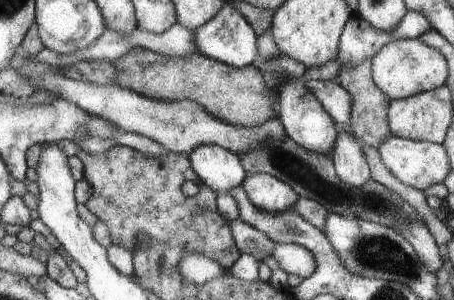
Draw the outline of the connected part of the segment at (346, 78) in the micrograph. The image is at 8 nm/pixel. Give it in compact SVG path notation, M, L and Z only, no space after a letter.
M367 57L363 63L359 63L357 67L351 65L351 63L345 63L345 67L341 69L337 77L337 81L343 87L347 88L347 91L353 95L353 109L351 109L351 126L352 131L367 144L379 147L383 141L387 141L391 137L392 129L390 126L389 111L391 97L383 91L377 83L373 75L373 57Z

